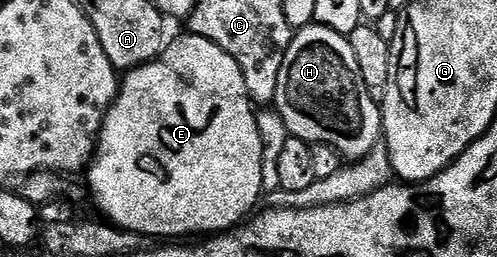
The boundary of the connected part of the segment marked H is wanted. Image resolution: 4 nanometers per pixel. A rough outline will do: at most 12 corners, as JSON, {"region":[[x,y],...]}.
{"region":[[295,30],[274,109],[349,162],[382,141],[347,36]]}

